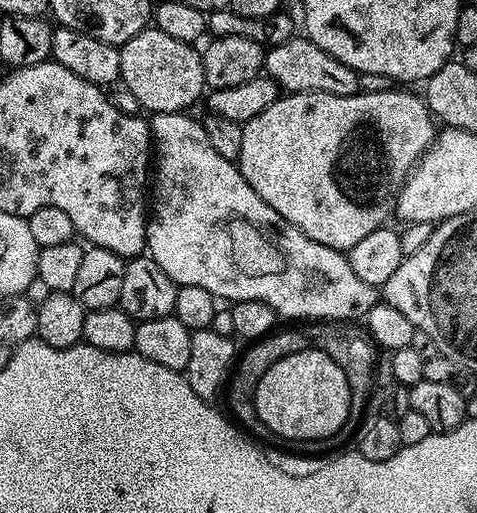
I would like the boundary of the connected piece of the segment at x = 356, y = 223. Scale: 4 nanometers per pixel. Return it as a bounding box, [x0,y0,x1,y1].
[238,87,438,251]

